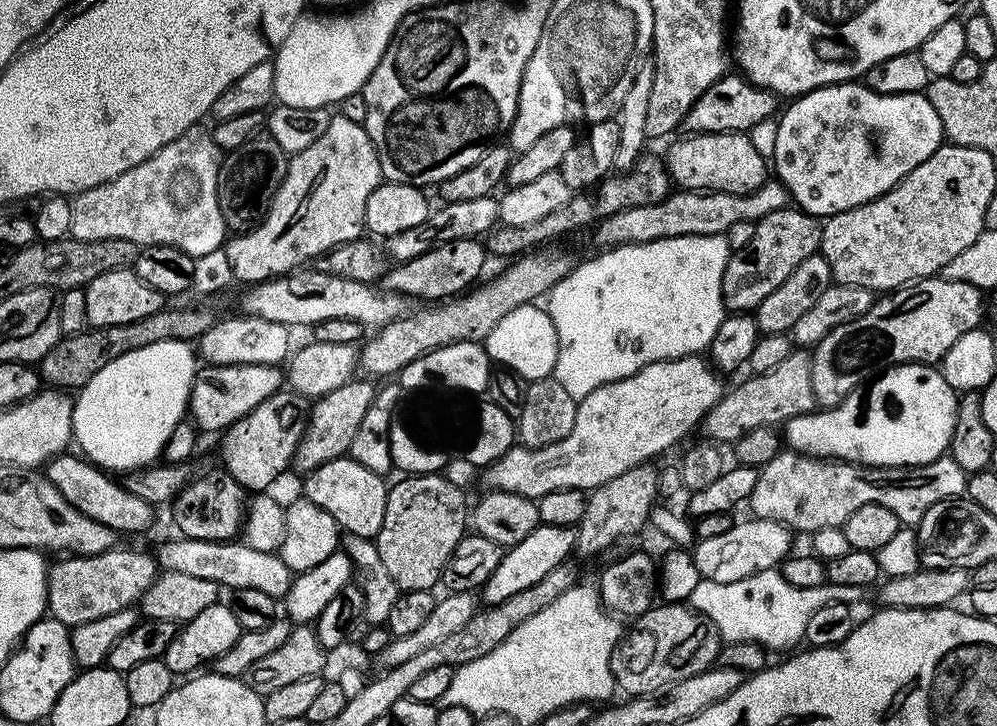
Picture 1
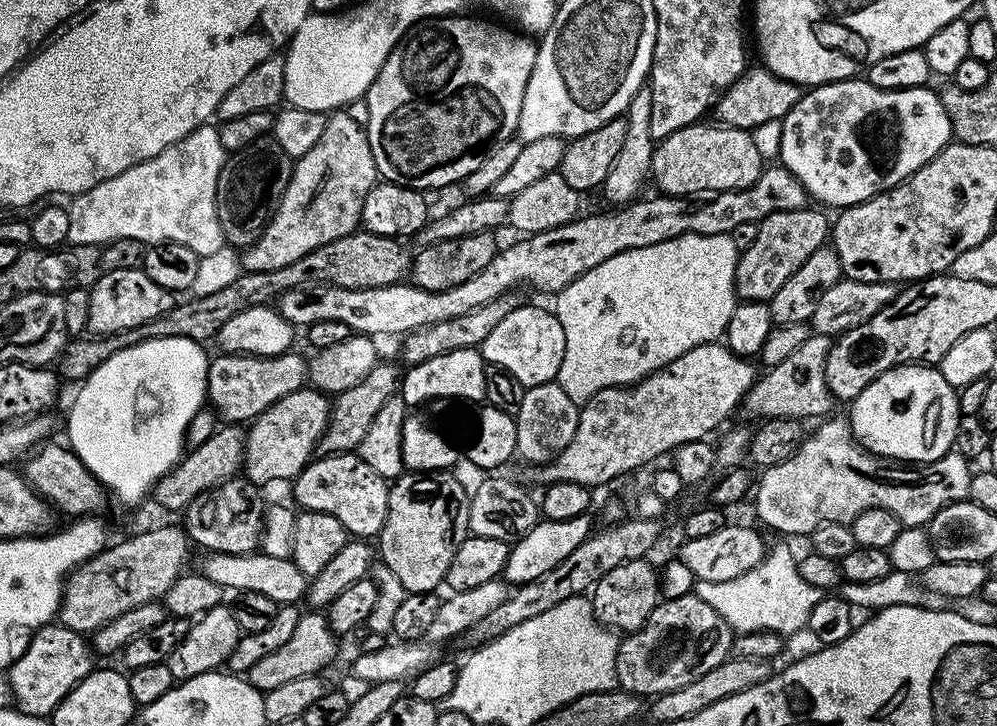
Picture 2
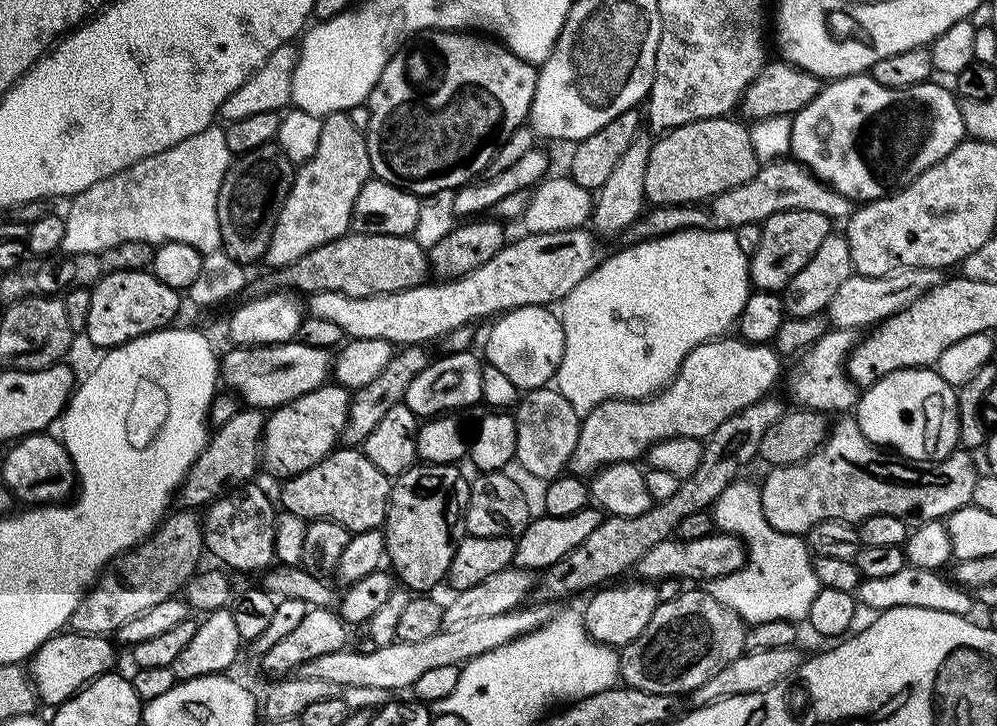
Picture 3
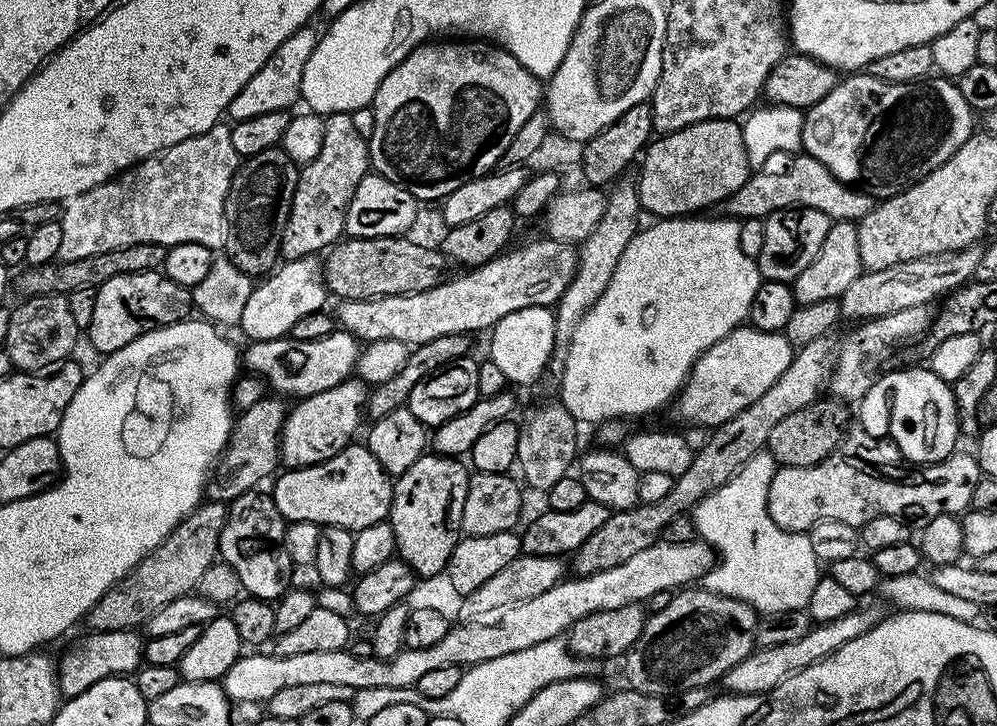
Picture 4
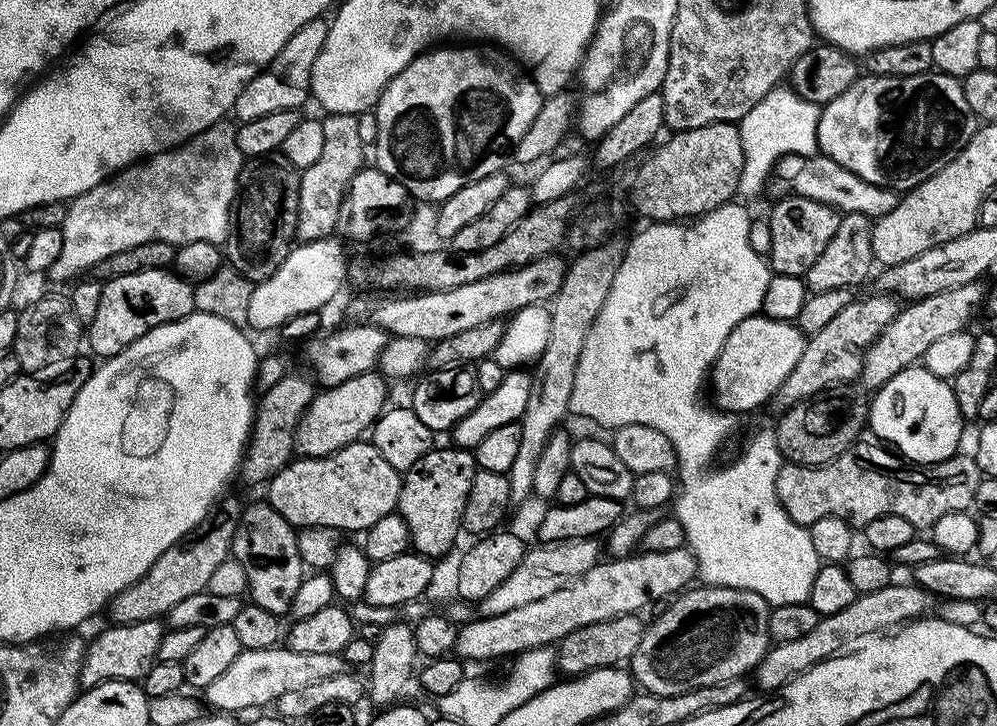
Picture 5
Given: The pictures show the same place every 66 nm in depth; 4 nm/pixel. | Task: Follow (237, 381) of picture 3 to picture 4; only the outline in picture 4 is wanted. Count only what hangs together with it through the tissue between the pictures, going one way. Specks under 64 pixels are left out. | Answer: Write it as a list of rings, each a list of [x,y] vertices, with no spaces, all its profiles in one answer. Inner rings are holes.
[[[343,330],[326,334],[314,342],[302,342],[291,338],[278,340],[254,340],[242,352],[242,364],[251,375],[261,376],[265,385],[281,397],[303,398],[310,394],[322,394],[330,386],[338,386],[356,371],[362,351],[361,341]]]

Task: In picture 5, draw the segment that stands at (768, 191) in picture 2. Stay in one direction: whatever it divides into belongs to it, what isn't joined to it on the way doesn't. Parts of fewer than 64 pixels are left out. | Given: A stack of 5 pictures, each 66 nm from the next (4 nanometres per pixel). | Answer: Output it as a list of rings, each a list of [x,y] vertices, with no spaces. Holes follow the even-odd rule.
[[[823,154],[814,156],[784,156],[777,161],[774,175],[770,180],[770,188],[776,194],[791,194],[802,198],[814,198],[814,202],[822,202],[843,214],[866,214],[875,222],[879,216],[890,214],[898,199],[891,188],[874,186],[874,182],[866,182],[866,178],[858,178],[854,170],[846,170],[846,166],[838,166],[834,158]],[[553,254],[538,258],[521,268],[511,268],[481,278],[478,282],[466,282],[466,286],[458,286],[454,290],[396,294],[393,300],[384,300],[377,308],[375,305],[371,309],[370,320],[389,337],[422,338],[429,342],[450,338],[450,334],[459,334],[461,330],[482,326],[482,322],[511,315],[522,310],[522,306],[551,301],[562,286],[565,267],[566,260],[560,254]]]

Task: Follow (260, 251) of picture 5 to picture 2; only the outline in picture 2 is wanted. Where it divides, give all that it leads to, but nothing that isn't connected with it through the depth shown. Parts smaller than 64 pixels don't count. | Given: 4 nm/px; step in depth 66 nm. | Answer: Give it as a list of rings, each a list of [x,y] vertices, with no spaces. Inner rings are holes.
[[[275,138],[256,140],[250,146],[231,153],[218,174],[216,209],[225,241],[237,250],[249,248],[264,233],[270,213],[279,204],[292,177],[293,161],[278,146]]]

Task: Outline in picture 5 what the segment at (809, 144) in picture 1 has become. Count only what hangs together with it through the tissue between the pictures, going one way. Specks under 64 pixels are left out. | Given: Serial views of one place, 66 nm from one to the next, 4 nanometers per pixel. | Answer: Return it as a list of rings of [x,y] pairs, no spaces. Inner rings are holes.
[[[935,70],[914,74],[910,78],[864,74],[852,83],[850,90],[838,94],[838,98],[820,108],[816,147],[823,155],[834,158],[838,166],[854,170],[858,178],[866,178],[866,182],[874,182],[874,186],[891,188],[893,192],[903,194],[938,174],[938,170],[942,170],[942,166],[946,166],[946,162],[954,159],[966,142],[970,142],[977,127],[976,115],[970,111],[960,80],[955,76]]]

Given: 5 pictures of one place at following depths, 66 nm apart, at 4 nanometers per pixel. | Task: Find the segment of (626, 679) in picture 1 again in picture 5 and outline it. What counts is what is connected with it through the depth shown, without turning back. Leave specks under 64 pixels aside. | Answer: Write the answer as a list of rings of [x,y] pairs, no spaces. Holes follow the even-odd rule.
[[[689,587],[679,593],[665,607],[664,613],[645,627],[642,642],[638,642],[638,650],[634,650],[630,661],[633,681],[645,692],[663,696],[682,694],[698,686],[721,684],[727,680],[747,677],[764,660],[764,655],[769,650],[768,613],[770,605],[766,602],[766,598],[741,588],[696,587]]]

